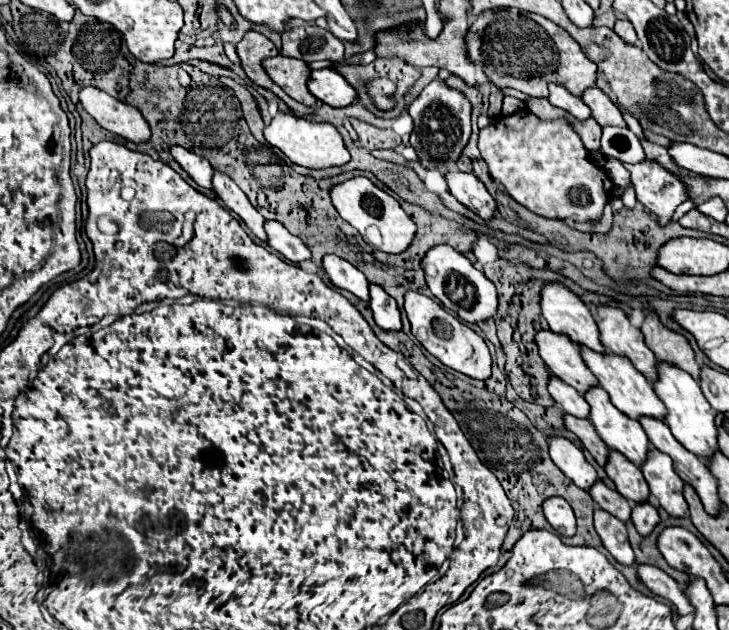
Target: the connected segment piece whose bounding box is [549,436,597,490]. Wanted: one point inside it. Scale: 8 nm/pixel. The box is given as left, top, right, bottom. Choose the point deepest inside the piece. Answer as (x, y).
(565, 454)

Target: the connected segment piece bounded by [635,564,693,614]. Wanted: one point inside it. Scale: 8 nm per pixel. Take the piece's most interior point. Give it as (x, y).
(658, 581)

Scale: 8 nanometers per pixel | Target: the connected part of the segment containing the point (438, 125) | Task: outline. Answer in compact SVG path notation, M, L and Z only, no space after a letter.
M433 80L411 104L409 114L415 124L411 132L411 146L417 150L421 164L425 168L439 168L441 174L453 170L471 136L471 102L467 96L447 86L443 80Z

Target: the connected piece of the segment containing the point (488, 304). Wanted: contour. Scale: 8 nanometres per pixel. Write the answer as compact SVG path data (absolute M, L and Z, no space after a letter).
M439 244L427 250L423 262L423 272L427 286L431 294L443 304L443 308L451 310L455 316L459 316L463 322L481 322L487 318L493 318L497 312L497 290L495 284L479 272L461 252L457 252L453 246Z

